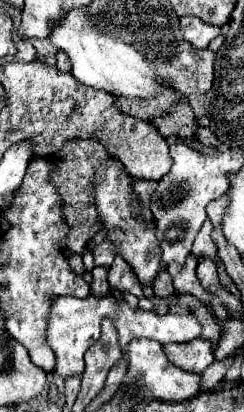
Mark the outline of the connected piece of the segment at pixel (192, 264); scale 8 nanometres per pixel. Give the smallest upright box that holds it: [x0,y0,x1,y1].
[173,254,213,304]

